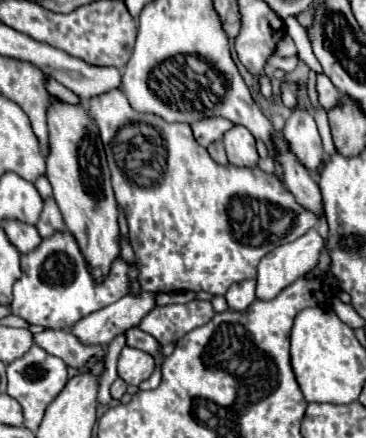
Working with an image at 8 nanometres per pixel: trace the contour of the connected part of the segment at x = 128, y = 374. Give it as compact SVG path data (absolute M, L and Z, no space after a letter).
M134 347L122 349L118 359L118 375L128 385L140 385L152 375L152 371L154 371L154 357L150 353Z

